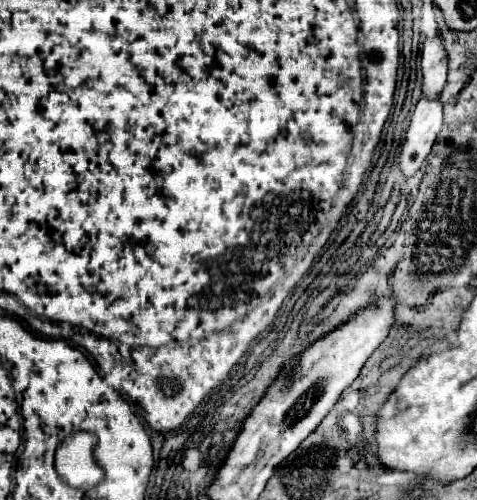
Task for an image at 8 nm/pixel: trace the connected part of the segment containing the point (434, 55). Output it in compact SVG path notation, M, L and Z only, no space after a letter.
M438 34L424 42L422 72L424 72L422 94L434 98L436 94L442 92L442 86L444 86L446 74L448 74L448 52Z

